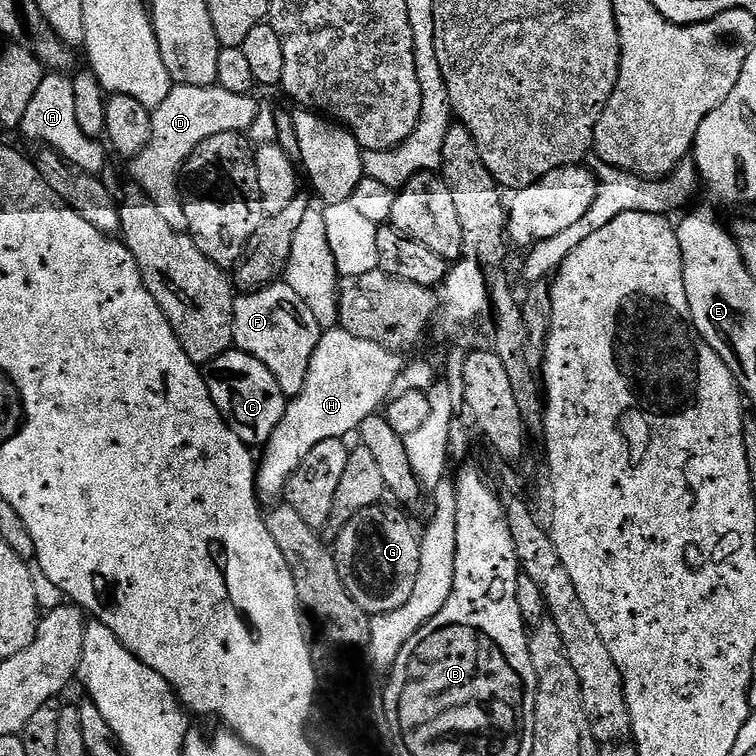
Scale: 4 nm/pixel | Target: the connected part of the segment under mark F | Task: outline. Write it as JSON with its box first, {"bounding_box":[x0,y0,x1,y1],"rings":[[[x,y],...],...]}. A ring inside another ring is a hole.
{"bounding_box":[232,282,321,397],"rings":[[[285,282],[259,288],[257,292],[245,292],[234,299],[232,339],[235,347],[258,358],[258,362],[262,362],[262,366],[274,374],[286,397],[300,395],[302,386],[306,386],[310,358],[314,358],[321,331],[310,310]]]}

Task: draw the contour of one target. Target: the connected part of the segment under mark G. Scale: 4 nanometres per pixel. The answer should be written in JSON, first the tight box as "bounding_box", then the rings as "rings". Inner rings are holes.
{"bounding_box":[335,502,420,617],"rings":[[[381,502],[356,512],[335,537],[338,574],[342,574],[342,582],[350,598],[354,598],[354,602],[358,602],[369,617],[406,606],[406,602],[410,602],[410,594],[414,594],[414,582],[418,582],[420,536],[412,529],[404,513],[407,511],[403,507],[395,507]]]}

